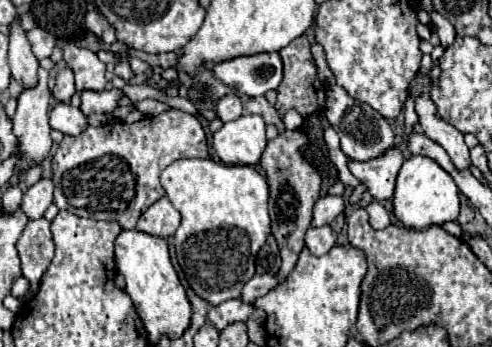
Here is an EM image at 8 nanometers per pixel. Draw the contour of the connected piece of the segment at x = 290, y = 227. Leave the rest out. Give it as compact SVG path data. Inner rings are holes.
M286 130L282 132L276 140L268 142L260 166L268 176L268 186L270 186L270 218L272 218L272 234L278 242L280 248L280 272L278 282L286 280L286 276L294 270L294 264L298 260L300 250L304 248L304 234L310 228L312 222L312 208L318 200L320 192L320 174L318 170L304 160L300 154L300 148L308 142L306 134L302 130Z

